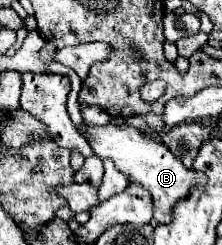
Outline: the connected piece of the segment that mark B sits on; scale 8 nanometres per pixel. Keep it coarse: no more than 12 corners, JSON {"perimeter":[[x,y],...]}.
{"perimeter":[[86,126],[96,156],[110,158],[152,194],[154,218],[204,186],[162,142],[138,128]]}

